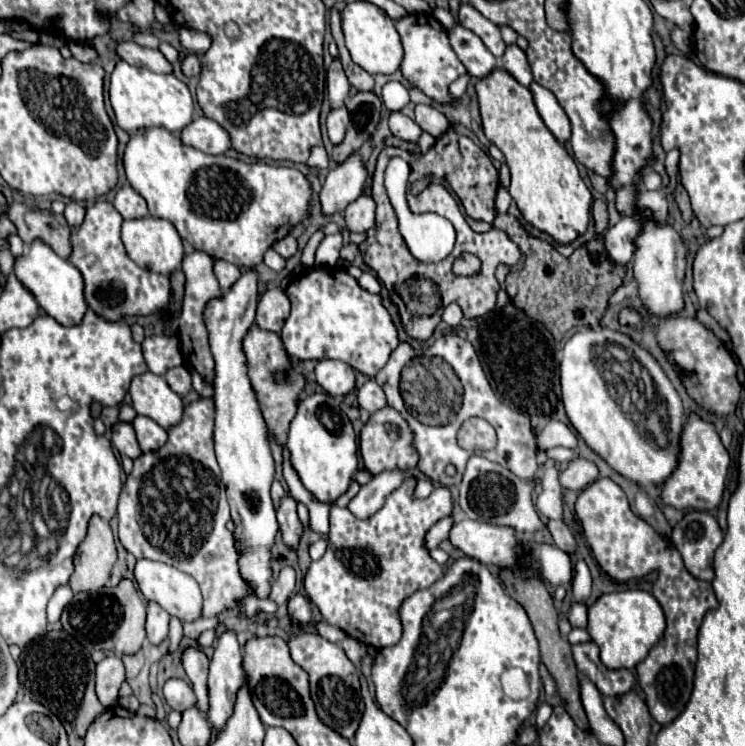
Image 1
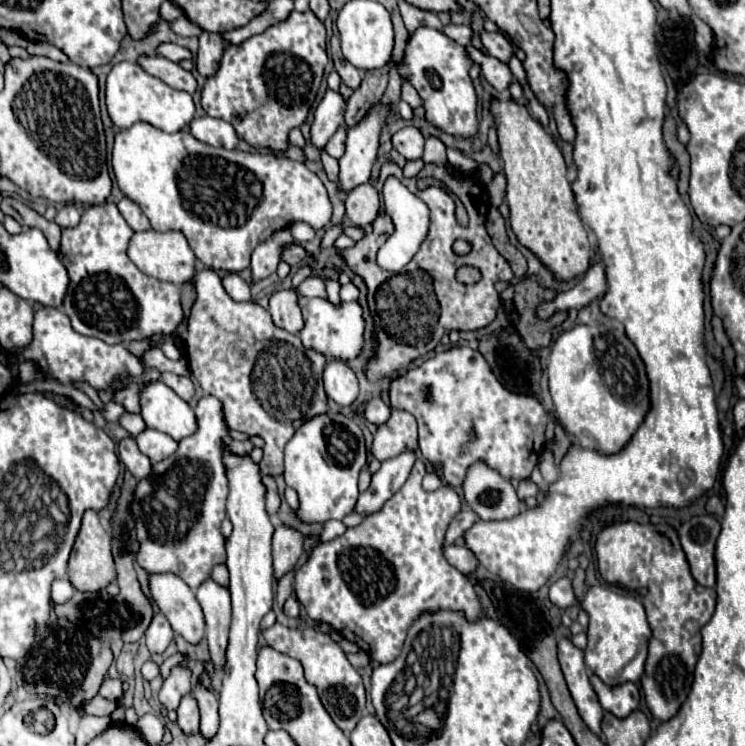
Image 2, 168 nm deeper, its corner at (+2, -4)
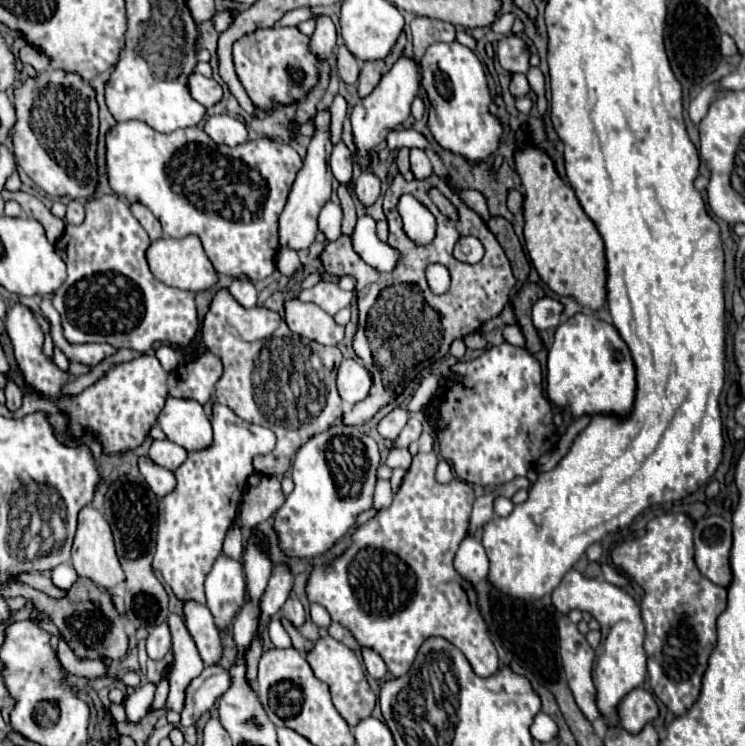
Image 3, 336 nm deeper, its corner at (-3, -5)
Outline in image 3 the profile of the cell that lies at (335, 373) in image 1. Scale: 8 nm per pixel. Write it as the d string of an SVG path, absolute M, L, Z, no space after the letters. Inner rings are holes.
M344 360L340 364L338 376L336 376L336 386L338 386L340 398L346 404L354 406L356 402L364 400L370 392L370 384L372 384L372 378L358 360Z

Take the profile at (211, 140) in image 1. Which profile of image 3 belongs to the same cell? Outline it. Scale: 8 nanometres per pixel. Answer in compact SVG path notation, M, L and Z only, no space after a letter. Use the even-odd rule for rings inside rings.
M214 114L206 120L204 132L216 142L226 146L238 146L248 140L248 132L244 122L228 116L228 114Z

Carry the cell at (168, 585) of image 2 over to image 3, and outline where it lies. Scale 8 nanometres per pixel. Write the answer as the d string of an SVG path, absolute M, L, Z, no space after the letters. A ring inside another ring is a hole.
M194 600L184 602L184 624L190 632L190 636L196 642L196 648L204 660L206 666L216 664L222 654L220 644L220 632L214 626L214 618L210 610L204 604L198 604Z

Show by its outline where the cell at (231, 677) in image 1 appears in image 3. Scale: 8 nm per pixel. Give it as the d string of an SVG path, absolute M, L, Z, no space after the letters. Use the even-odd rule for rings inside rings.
M224 554L216 560L214 568L206 576L206 606L214 616L218 630L226 630L234 620L234 614L246 600L244 574L240 562L228 560Z

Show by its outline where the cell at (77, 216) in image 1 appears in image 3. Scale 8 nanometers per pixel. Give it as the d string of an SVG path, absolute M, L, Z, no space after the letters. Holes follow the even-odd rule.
M70 200L66 208L66 222L68 224L82 224L84 222L84 204L80 200Z

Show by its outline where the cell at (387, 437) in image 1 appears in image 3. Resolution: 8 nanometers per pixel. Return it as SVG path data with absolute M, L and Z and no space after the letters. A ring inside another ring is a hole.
M410 416L408 424L400 432L400 436L392 442L392 448L408 448L408 444L412 444L414 440L418 440L420 434L422 434L422 422L420 422L420 418L418 416Z

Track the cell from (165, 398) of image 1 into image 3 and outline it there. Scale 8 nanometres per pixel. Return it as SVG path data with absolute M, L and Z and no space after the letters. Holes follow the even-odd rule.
M168 396L160 416L158 426L168 436L168 440L180 444L186 450L198 450L210 446L212 426L202 406L194 400Z

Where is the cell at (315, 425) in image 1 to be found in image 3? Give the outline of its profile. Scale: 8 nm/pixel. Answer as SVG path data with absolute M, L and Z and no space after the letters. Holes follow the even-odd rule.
M330 426L302 444L292 464L294 490L274 516L282 550L288 556L312 558L332 548L354 526L354 518L372 508L378 462L378 444L356 426Z

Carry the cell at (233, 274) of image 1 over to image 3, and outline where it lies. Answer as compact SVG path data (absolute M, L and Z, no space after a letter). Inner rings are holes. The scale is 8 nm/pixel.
M236 278L236 280L232 280L232 284L228 286L228 290L230 290L230 294L232 294L244 308L256 306L258 292L256 292L254 284L252 284L248 278Z

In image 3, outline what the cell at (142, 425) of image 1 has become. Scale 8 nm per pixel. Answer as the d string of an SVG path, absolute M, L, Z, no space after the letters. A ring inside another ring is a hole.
M154 440L148 454L158 466L166 470L176 470L186 460L186 450L170 440Z

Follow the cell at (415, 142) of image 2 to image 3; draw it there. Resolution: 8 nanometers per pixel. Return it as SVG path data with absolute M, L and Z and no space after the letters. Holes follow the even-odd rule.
M418 148L410 150L410 166L416 178L428 178L432 174L432 164L424 154L424 150L418 150Z

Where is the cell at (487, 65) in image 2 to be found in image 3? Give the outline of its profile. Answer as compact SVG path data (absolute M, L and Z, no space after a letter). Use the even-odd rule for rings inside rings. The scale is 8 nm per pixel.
M514 74L512 76L512 80L510 80L510 92L516 98L522 98L522 96L526 96L530 92L530 84L528 84L528 80L526 80L524 74Z

